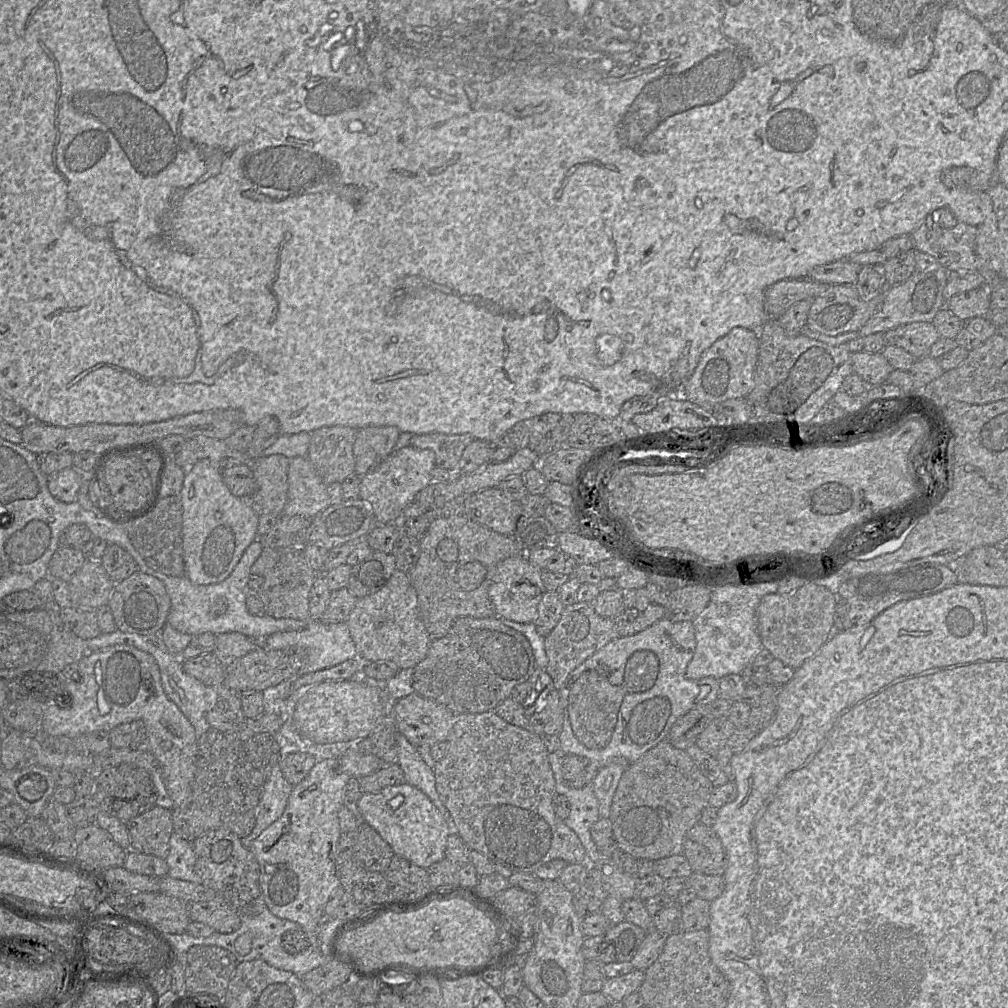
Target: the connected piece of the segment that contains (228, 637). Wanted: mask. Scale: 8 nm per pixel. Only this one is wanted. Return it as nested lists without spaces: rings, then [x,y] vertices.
[[[240,633],[216,635],[213,654],[223,667],[228,667],[257,647],[256,640]]]

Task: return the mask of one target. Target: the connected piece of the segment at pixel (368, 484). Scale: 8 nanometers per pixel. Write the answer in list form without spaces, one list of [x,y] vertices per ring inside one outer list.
[[[412,445],[394,450],[376,468],[361,476],[359,498],[373,509],[377,524],[395,523],[416,495],[432,482],[435,453]]]

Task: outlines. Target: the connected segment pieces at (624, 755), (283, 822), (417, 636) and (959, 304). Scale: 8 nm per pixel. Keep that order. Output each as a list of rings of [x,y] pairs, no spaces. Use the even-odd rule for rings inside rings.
[[[664,617],[637,634],[617,637],[595,652],[568,675],[559,689],[564,709],[564,722],[559,734],[560,753],[587,757],[602,768],[613,760],[631,764],[666,740],[680,717],[719,698],[718,679],[708,676],[693,680],[685,675],[695,649],[693,622],[672,621]],[[701,685],[711,687],[707,696],[701,694]]]
[[[337,758],[317,761],[309,774],[294,788],[285,811],[267,827],[251,844],[251,851],[260,869],[261,900],[277,917],[297,923],[311,941],[318,941],[324,909],[340,885],[337,874],[337,848],[342,834],[339,810],[344,805],[344,795],[351,775],[340,768]]]
[[[398,569],[376,593],[357,599],[346,624],[361,663],[393,662],[400,669],[415,668],[432,642],[420,617],[417,594],[408,573]]]
[[[979,287],[952,296],[946,307],[964,322],[990,312],[990,290],[988,287]]]

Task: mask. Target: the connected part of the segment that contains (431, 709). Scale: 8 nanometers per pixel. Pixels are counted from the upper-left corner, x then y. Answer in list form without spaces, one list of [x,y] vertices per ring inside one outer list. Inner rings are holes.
[[[416,692],[394,702],[394,727],[416,747],[448,741],[455,714]]]

